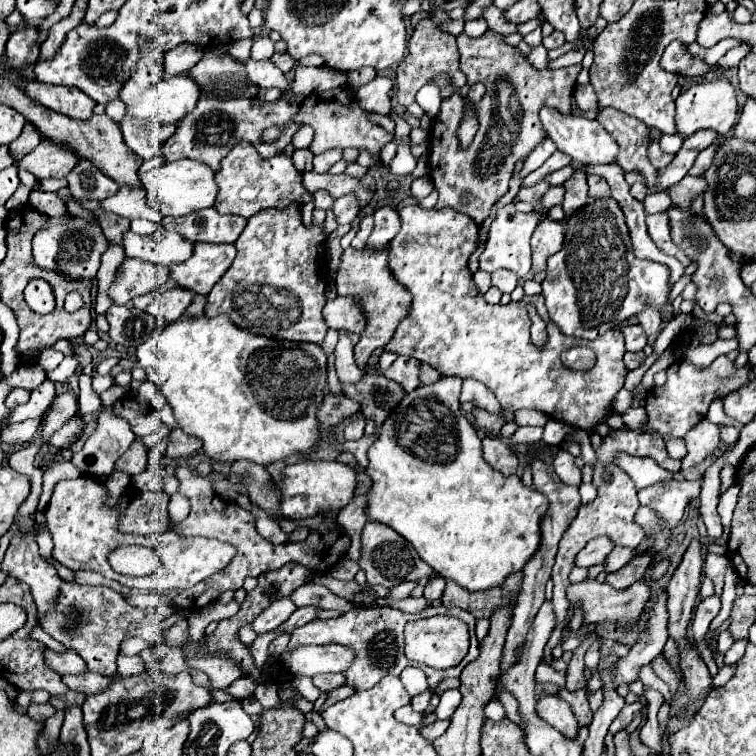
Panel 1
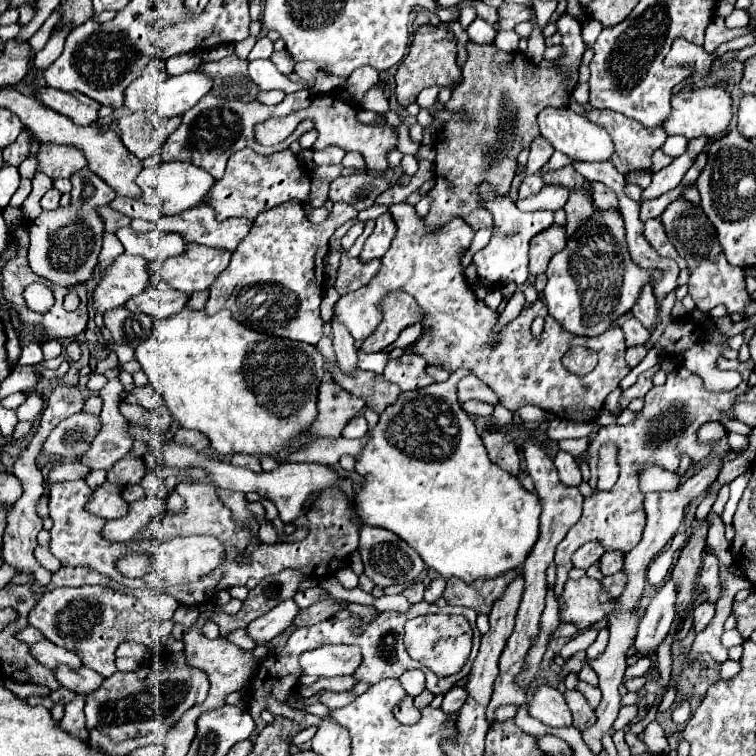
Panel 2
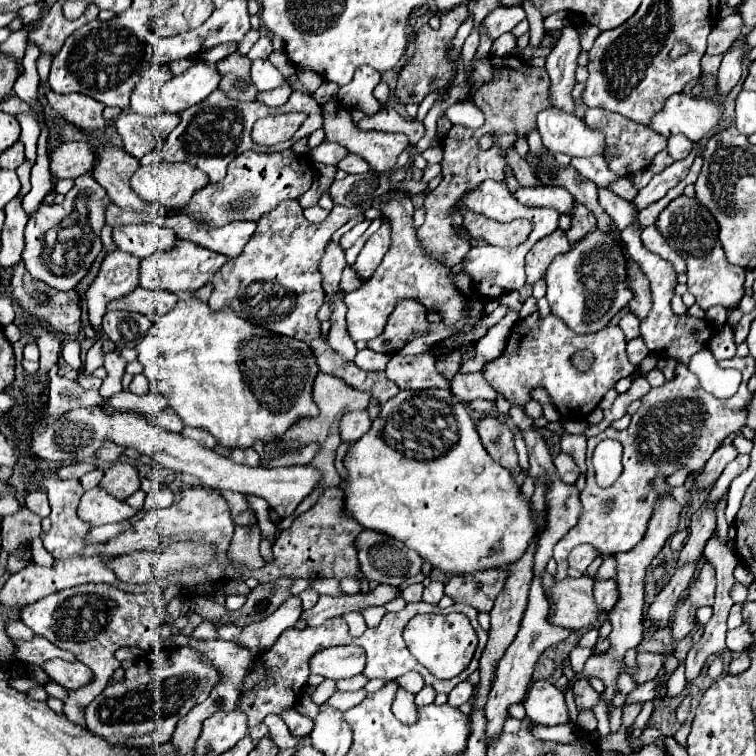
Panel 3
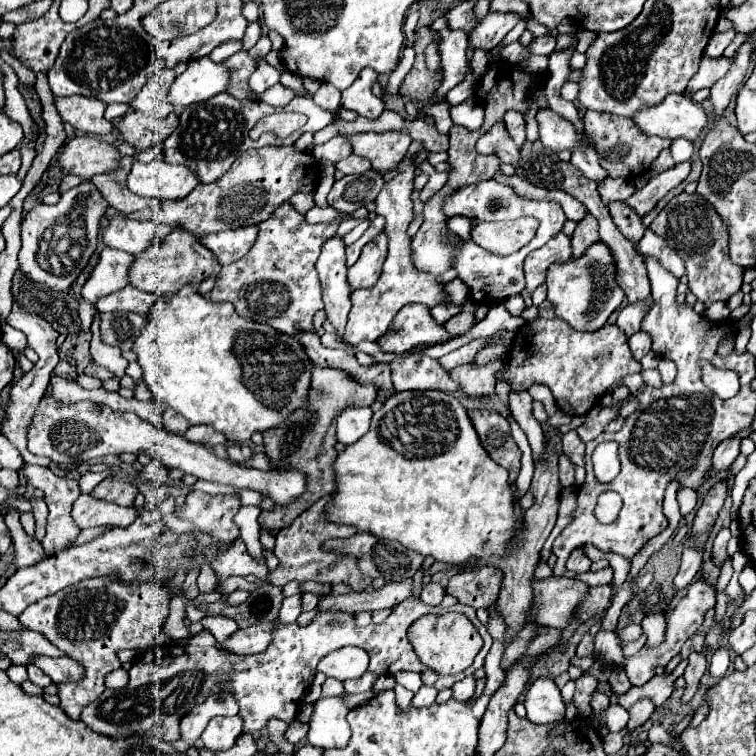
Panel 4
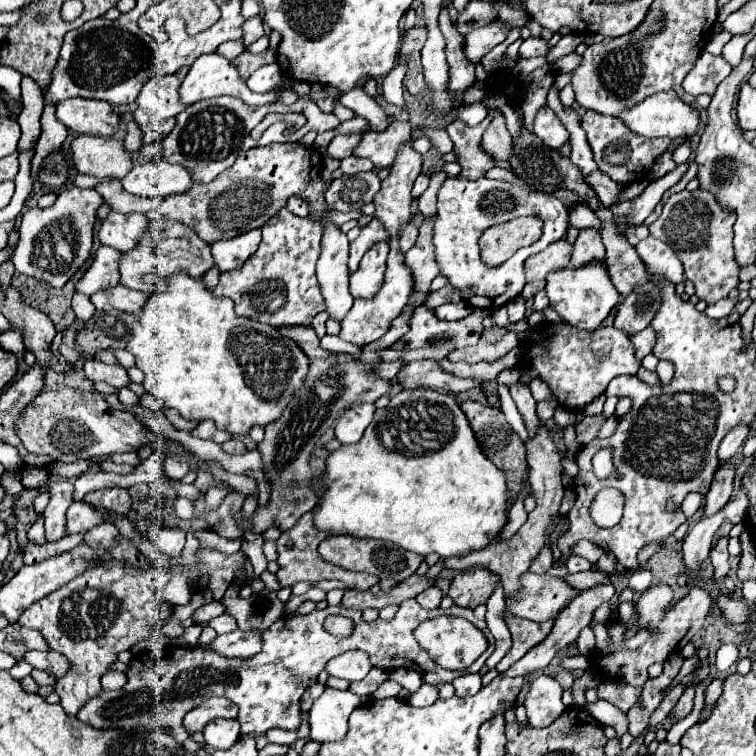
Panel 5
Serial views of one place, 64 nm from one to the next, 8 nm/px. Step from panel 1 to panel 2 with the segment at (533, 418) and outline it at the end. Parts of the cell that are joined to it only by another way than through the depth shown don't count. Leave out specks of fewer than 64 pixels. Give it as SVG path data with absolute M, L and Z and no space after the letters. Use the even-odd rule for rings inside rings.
M526 405L516 411L523 422L541 421L545 418L545 411L535 405Z

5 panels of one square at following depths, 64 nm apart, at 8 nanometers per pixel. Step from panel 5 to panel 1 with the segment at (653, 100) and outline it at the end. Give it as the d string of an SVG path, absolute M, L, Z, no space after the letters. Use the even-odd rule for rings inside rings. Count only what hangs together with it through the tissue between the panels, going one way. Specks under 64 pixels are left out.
M712 80L702 82L686 92L682 92L676 98L676 132L680 136L690 136L698 130L714 130L718 134L728 134L738 118L738 102L736 102L736 90L726 80Z

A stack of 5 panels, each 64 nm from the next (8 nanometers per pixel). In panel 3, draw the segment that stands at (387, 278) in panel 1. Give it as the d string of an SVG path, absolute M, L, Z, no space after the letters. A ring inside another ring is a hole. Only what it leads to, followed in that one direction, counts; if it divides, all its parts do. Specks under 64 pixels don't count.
M346 266L346 270L344 270L344 274L342 274L342 292L346 294L346 292L352 292L352 290L356 290L358 286L360 286L362 282L356 278L356 272L352 270L352 266ZM402 300L392 312L384 332L368 342L368 348L374 352L394 354L404 348L412 338L428 332L430 324L426 320L426 308L416 300Z

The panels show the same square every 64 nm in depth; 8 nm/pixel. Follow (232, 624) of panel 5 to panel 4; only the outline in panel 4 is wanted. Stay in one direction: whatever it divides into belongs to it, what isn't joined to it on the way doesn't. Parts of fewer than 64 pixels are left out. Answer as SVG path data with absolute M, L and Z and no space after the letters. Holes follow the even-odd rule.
M208 616L202 620L202 626L210 630L218 642L222 642L226 636L232 636L238 630L238 624L226 616Z

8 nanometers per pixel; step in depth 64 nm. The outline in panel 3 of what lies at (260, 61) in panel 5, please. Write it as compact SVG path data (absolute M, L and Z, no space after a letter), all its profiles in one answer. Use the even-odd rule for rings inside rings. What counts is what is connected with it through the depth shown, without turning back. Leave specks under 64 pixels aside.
M234 52L228 58L220 60L216 64L216 68L222 74L220 90L226 96L236 98L236 100L246 100L246 102L254 100L256 94L258 94L258 90L252 88L250 66L252 66L252 62L244 54L240 54L240 52Z

